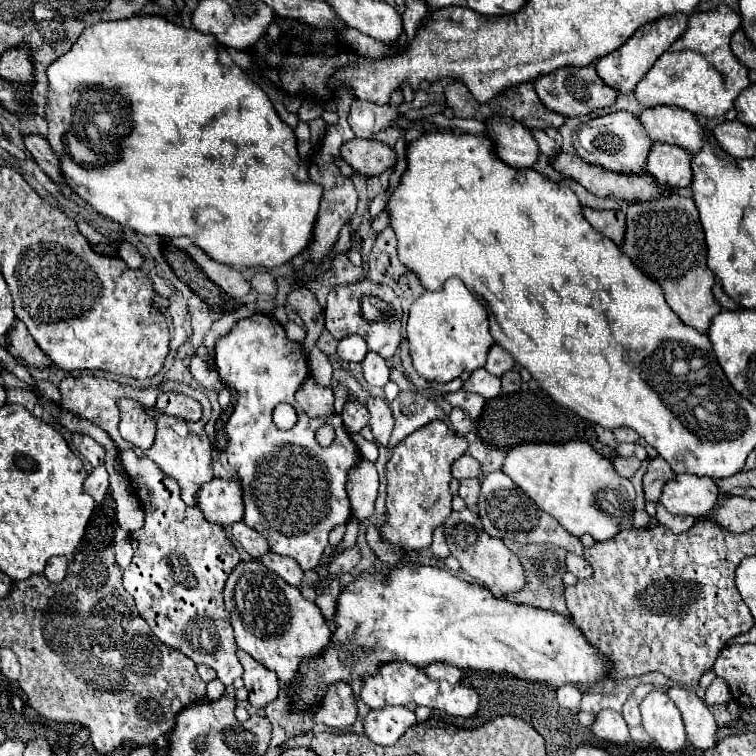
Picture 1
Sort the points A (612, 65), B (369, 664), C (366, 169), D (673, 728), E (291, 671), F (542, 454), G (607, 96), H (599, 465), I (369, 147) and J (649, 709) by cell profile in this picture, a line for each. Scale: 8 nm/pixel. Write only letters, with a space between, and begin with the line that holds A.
A
B
C I
D J
E
F H
G

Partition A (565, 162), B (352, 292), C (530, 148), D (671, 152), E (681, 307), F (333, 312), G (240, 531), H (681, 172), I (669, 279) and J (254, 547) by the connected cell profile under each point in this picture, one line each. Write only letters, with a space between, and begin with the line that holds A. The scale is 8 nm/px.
A
B F
C
D H
E I
G J

